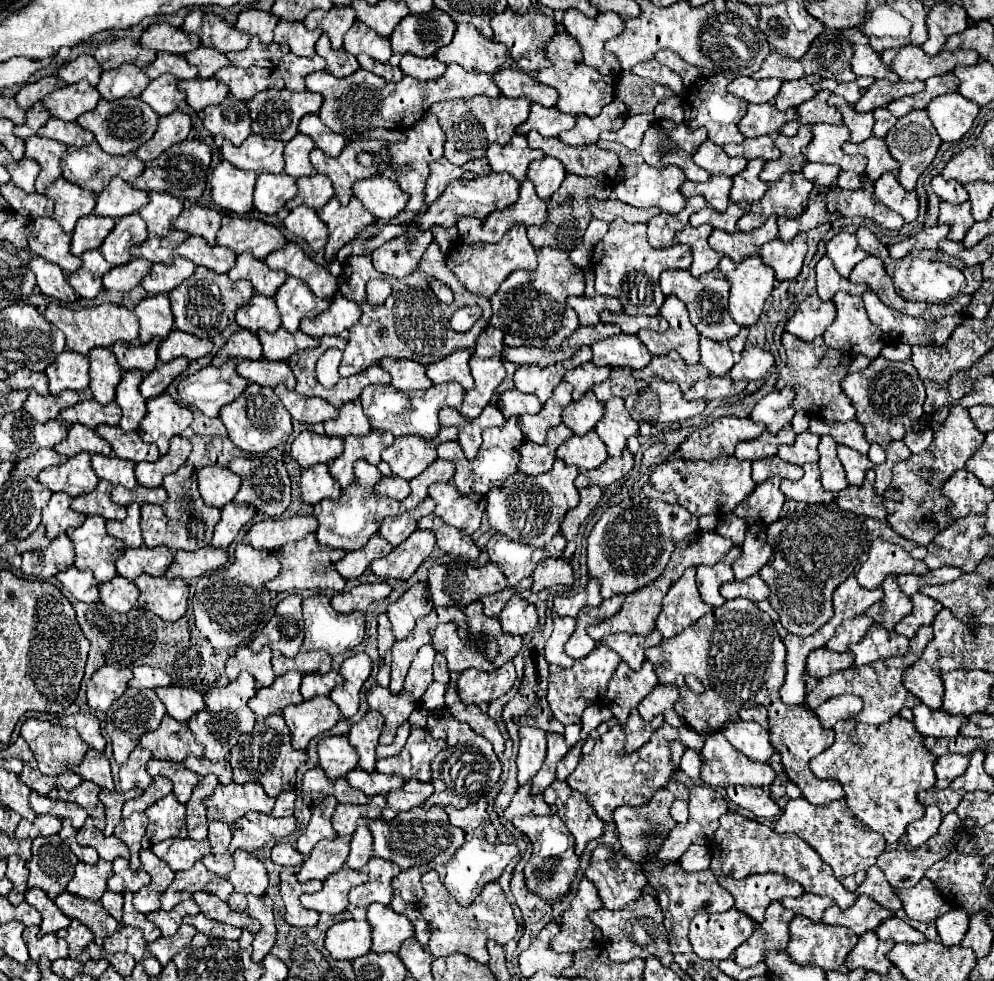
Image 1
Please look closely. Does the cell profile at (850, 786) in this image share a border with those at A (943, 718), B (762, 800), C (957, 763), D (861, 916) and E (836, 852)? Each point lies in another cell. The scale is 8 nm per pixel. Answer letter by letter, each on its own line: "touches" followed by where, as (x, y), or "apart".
A: touches (916, 729)
B: apart
C: touches (934, 772)
D: apart
E: touches (864, 823)

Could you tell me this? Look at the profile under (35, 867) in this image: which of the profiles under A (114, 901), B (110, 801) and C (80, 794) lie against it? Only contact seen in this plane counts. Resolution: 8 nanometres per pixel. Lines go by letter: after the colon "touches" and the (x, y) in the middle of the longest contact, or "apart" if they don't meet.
A: apart
B: apart
C: apart

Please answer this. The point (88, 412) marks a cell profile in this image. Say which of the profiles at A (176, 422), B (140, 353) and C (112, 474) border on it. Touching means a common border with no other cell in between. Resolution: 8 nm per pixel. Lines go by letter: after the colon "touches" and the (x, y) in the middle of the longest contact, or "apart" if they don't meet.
A: apart
B: apart
C: apart

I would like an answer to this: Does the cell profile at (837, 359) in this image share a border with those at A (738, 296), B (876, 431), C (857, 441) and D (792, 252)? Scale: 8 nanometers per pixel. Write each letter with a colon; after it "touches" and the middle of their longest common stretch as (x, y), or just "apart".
A: apart
B: touches (847, 395)
C: touches (831, 420)
D: apart

